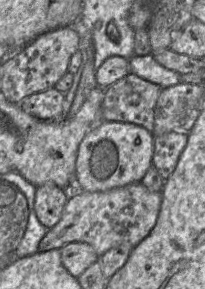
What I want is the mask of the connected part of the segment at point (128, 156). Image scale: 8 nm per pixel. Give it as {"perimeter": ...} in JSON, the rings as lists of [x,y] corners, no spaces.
{"perimeter":[[[104,123],[90,130],[79,145],[76,160],[76,189],[87,192],[107,191],[140,182],[152,165],[154,135],[133,123]]]}

